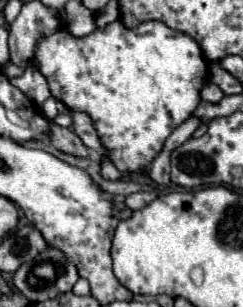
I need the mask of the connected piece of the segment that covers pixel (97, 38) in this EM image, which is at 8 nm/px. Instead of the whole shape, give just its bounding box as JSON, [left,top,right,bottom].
[36,20,208,172]

